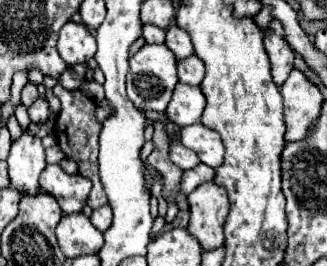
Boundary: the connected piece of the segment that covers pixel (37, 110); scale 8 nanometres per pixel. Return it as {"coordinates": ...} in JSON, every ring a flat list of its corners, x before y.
{"coordinates":[[38,98,30,108,28,108,28,116,32,124,44,124,48,120,48,102,44,98]]}

